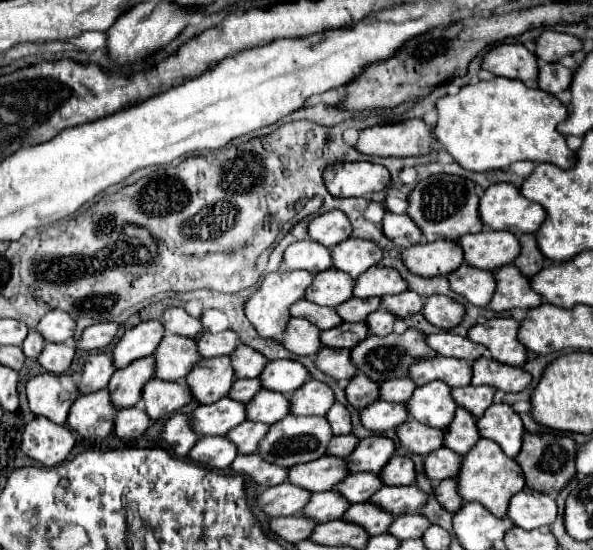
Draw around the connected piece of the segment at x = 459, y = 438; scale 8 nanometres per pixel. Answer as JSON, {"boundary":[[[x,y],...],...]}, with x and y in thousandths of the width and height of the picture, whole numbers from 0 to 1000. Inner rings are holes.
{"boundary":[[[771,744],[761,773],[750,780],[747,813],[767,820],[771,827],[788,824],[794,809],[808,798],[808,784],[801,784],[801,758],[788,751],[788,744]]]}

